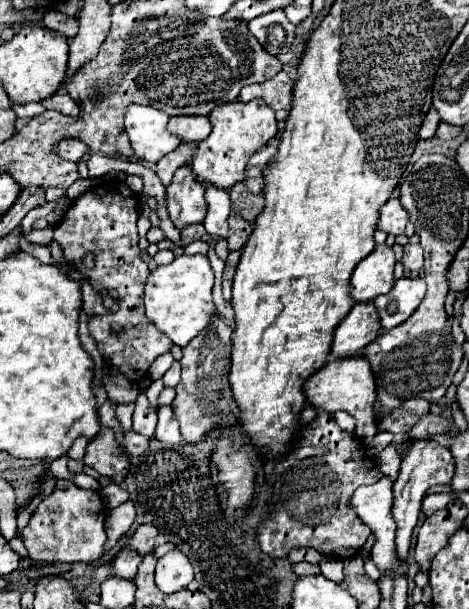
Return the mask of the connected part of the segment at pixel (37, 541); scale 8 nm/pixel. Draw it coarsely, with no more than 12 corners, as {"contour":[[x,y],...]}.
{"contour":[[59,480],[19,532],[35,562],[103,556],[101,494]]}

